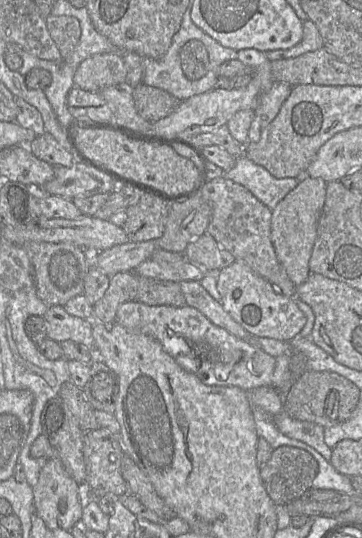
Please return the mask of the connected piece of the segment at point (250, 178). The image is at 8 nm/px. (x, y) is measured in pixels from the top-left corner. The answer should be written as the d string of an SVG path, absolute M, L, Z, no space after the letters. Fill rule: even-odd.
M243 155L237 158L236 164L232 169L225 171L224 177L247 188L259 201L273 210L277 204L302 181L303 178L308 176L303 175L283 179L275 178L263 166L254 163L247 156Z

